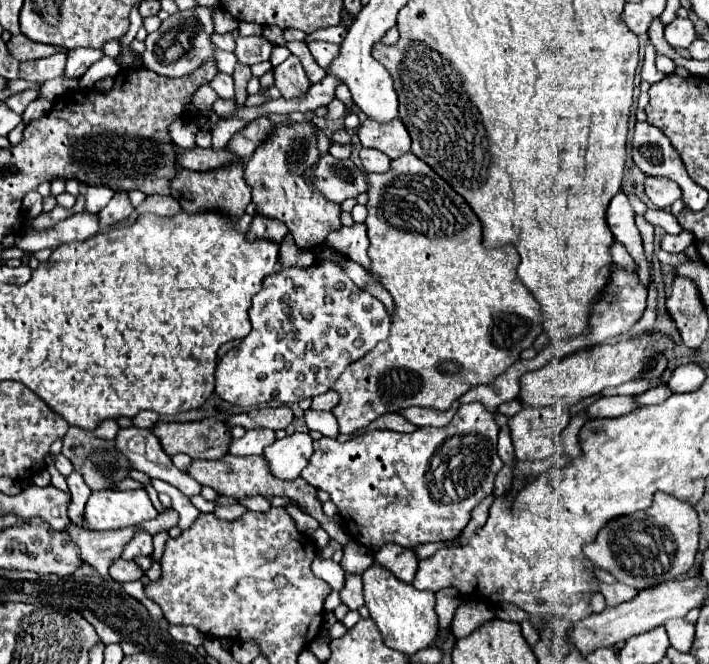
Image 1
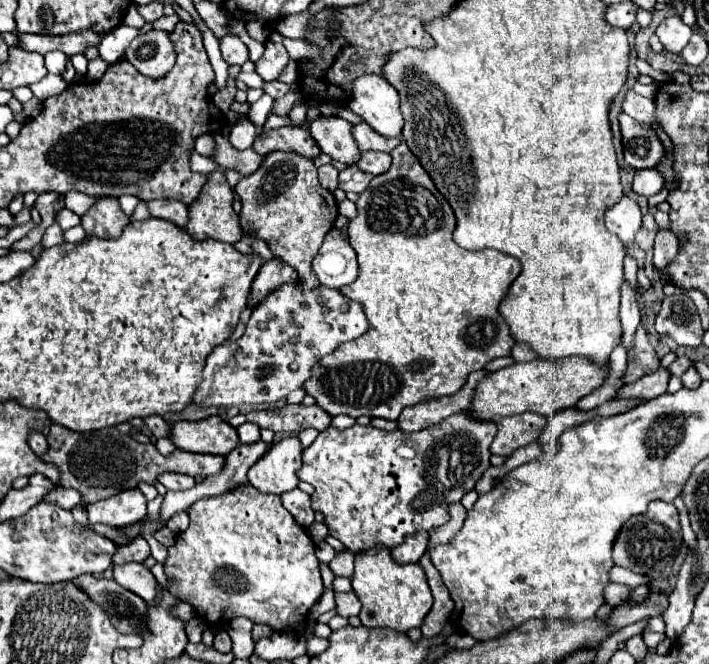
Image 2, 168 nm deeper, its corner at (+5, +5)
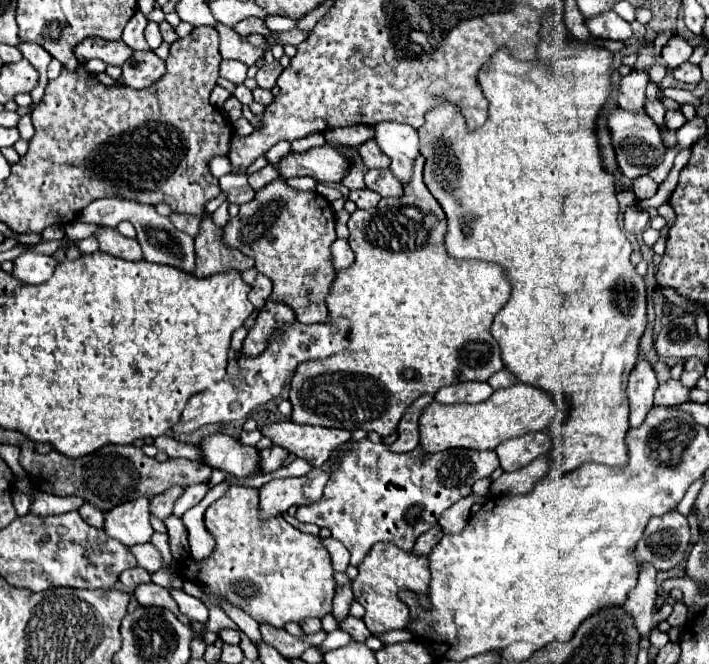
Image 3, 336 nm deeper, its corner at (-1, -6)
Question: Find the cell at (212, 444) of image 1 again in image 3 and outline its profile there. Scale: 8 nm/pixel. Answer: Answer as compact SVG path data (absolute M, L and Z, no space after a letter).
M212 434L202 442L202 454L206 464L218 468L230 476L246 478L260 472L258 448L244 446L240 440L226 434Z

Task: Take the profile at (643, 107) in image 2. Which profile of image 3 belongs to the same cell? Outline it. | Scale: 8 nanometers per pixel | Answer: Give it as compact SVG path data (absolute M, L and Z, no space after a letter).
M632 68L632 72L628 76L624 76L620 80L620 88L618 88L618 106L626 108L626 110L638 110L644 106L646 100L646 84L648 84L648 72L646 68Z

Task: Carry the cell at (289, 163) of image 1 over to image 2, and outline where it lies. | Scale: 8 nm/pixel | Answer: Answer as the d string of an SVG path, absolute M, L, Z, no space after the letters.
M268 153L254 173L244 175L238 181L234 191L242 201L242 231L264 239L276 257L296 269L302 281L316 287L318 279L312 273L310 263L316 257L326 233L334 227L338 205L334 195L322 189L314 161L298 157L298 153Z

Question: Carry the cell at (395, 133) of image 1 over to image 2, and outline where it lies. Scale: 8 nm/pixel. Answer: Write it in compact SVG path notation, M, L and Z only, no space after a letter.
M364 121L358 123L352 129L352 135L356 139L356 145L360 151L386 151L390 153L394 147L398 147L402 143L400 137L380 137L380 133L374 133L374 129L370 129L370 125L366 125Z

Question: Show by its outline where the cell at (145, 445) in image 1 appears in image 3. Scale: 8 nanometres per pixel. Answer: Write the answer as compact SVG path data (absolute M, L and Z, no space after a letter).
M204 480L204 484L196 484L196 486L188 486L186 492L176 500L174 504L174 516L182 516L186 510L190 510L192 506L196 506L208 492L208 482Z

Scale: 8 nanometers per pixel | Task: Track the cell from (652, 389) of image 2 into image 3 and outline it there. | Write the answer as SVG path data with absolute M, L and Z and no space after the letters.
M668 380L666 384L662 384L656 390L654 402L662 404L662 406L676 406L676 404L688 402L690 400L688 394L690 394L690 390L686 386L682 386L678 380Z

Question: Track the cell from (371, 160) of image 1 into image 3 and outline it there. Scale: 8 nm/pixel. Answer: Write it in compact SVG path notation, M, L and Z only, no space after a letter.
M366 170L366 188L378 192L382 198L400 198L402 192L402 184L394 178L394 174L390 170Z

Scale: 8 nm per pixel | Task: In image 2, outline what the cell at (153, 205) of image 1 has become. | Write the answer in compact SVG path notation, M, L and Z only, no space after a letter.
M156 199L156 201L148 201L148 211L152 217L160 217L166 221L176 223L178 227L184 227L188 223L188 213L186 213L186 205L174 199Z

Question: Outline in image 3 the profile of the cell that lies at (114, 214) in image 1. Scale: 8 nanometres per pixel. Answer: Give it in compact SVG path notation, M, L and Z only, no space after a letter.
M100 228L96 232L96 238L100 242L100 252L112 254L116 258L124 258L124 260L144 260L140 244L136 238L124 238L122 234L118 234L114 228Z

